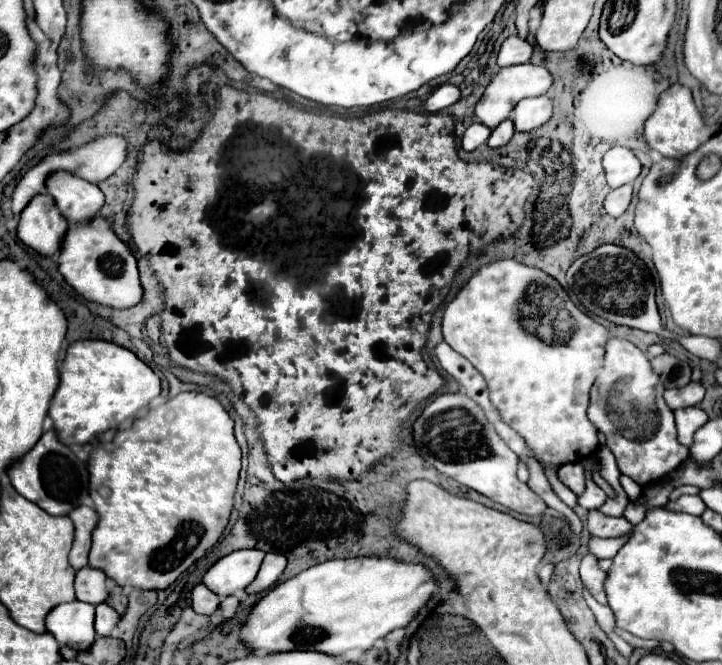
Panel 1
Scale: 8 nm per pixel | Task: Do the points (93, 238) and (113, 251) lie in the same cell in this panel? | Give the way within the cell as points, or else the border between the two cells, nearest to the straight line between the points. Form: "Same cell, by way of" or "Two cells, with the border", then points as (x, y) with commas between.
Same cell, by way of (107, 241)

